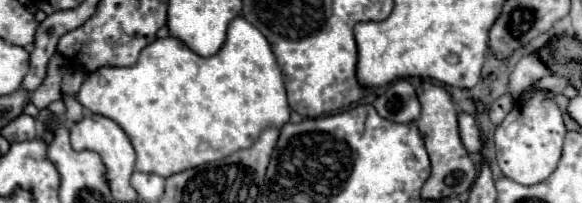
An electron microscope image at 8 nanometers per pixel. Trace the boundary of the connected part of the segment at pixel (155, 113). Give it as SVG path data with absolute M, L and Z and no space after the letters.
M241 16L231 20L225 44L211 58L201 58L179 38L167 36L145 46L139 54L137 66L101 66L101 70L91 72L75 98L89 112L103 114L123 128L137 152L139 172L153 172L163 178L249 148L263 130L281 128L289 122L291 112L281 70L269 42L251 22Z

